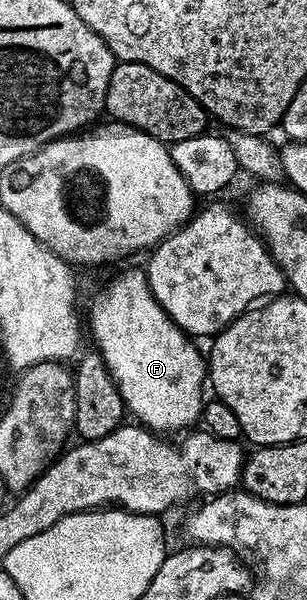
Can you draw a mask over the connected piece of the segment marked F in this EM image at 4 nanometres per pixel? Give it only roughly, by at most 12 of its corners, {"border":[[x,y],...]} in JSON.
{"border":[[144,269],[97,294],[87,330],[146,430],[198,425],[207,362]]}

